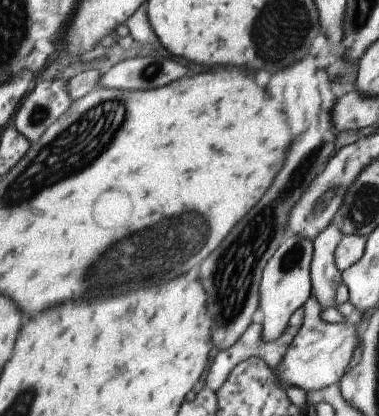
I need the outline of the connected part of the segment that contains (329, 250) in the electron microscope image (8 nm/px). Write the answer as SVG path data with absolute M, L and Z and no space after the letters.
M331 223L311 240L311 295L319 302L320 310L335 305L334 297L341 280L340 271L334 264L334 251L341 238L339 226Z

